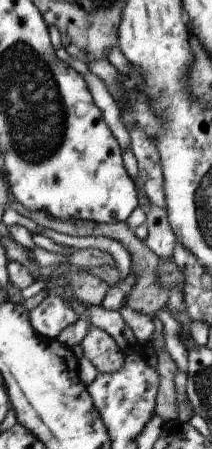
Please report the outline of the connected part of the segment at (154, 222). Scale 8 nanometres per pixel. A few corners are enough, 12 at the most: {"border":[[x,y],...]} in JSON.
{"border":[[142,205],[148,236],[159,259],[173,259],[176,235],[167,210]]}

